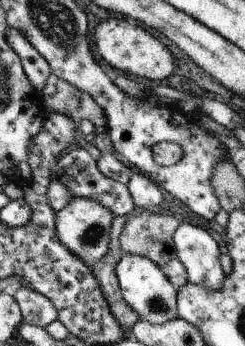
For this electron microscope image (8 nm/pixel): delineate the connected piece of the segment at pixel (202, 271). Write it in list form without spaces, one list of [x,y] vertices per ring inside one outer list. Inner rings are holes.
[[[180,223],[173,236],[177,259],[187,269],[187,282],[201,285],[207,291],[219,291],[223,287],[222,261],[215,239],[201,227]]]

